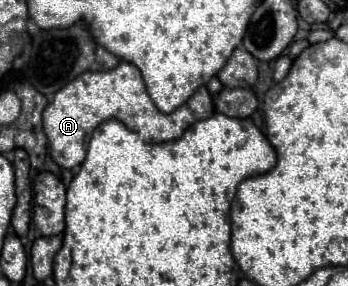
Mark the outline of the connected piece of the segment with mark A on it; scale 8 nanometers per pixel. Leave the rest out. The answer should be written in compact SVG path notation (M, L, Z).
M121 61L111 71L85 71L75 81L57 91L53 103L43 111L43 129L49 139L51 159L59 167L73 169L79 167L81 161L85 161L89 137L93 135L93 129L103 121L121 121L127 129L137 131L145 143L165 143L177 141L177 137L183 137L185 129L193 125L193 121L201 121L201 117L213 117L213 113L213 99L207 87L199 87L187 103L183 103L169 115L157 111L145 91L139 69L127 61Z

